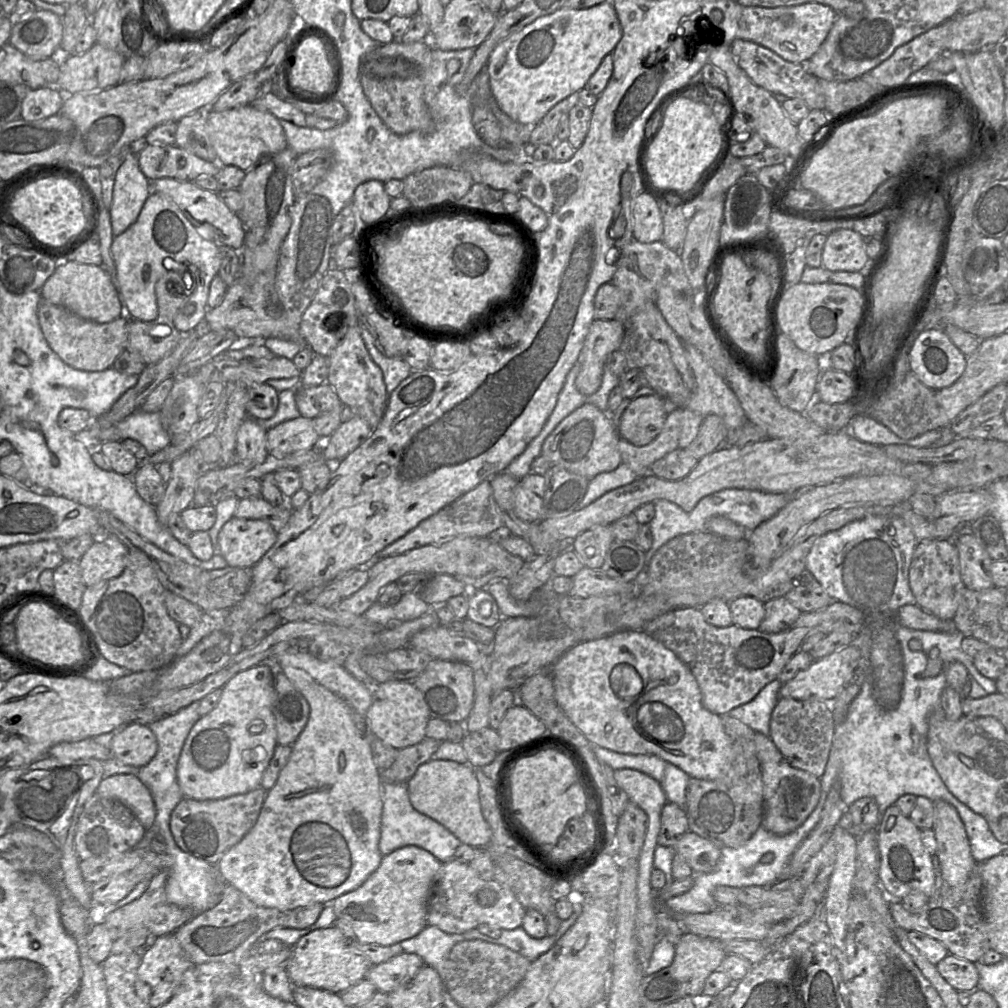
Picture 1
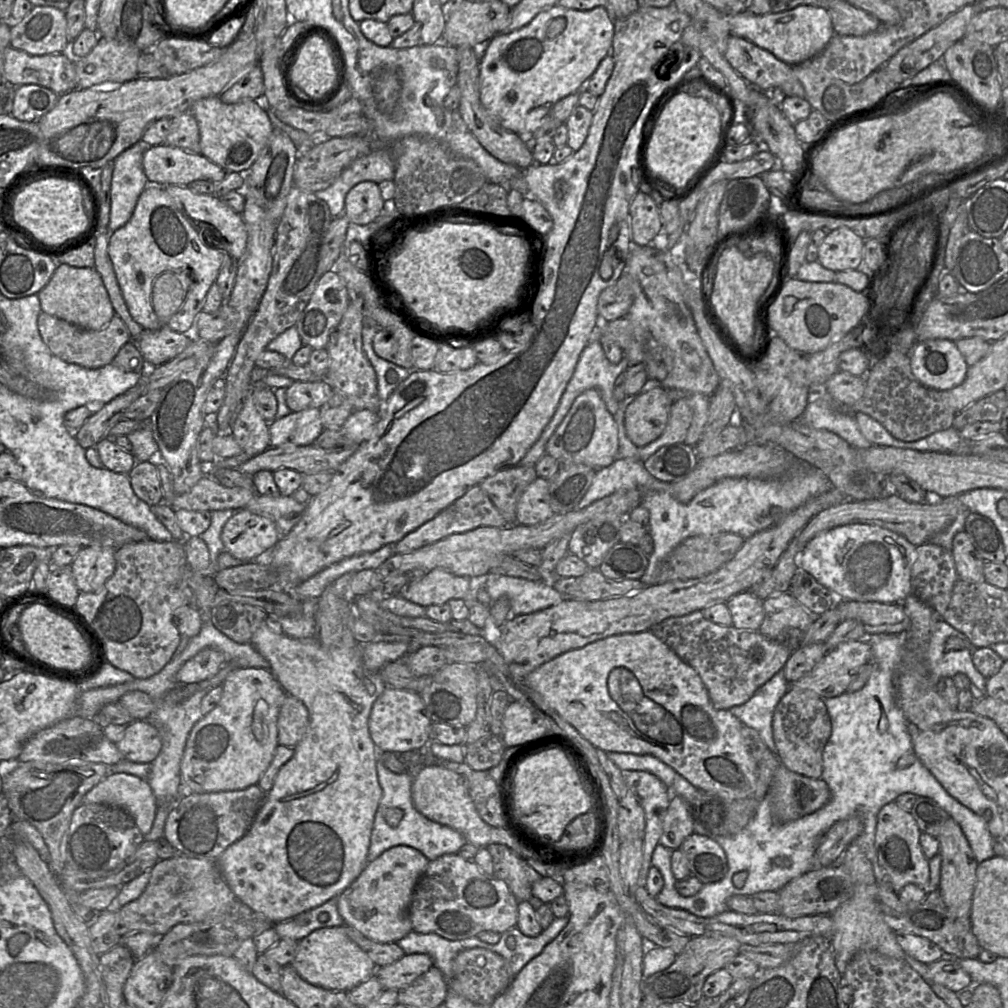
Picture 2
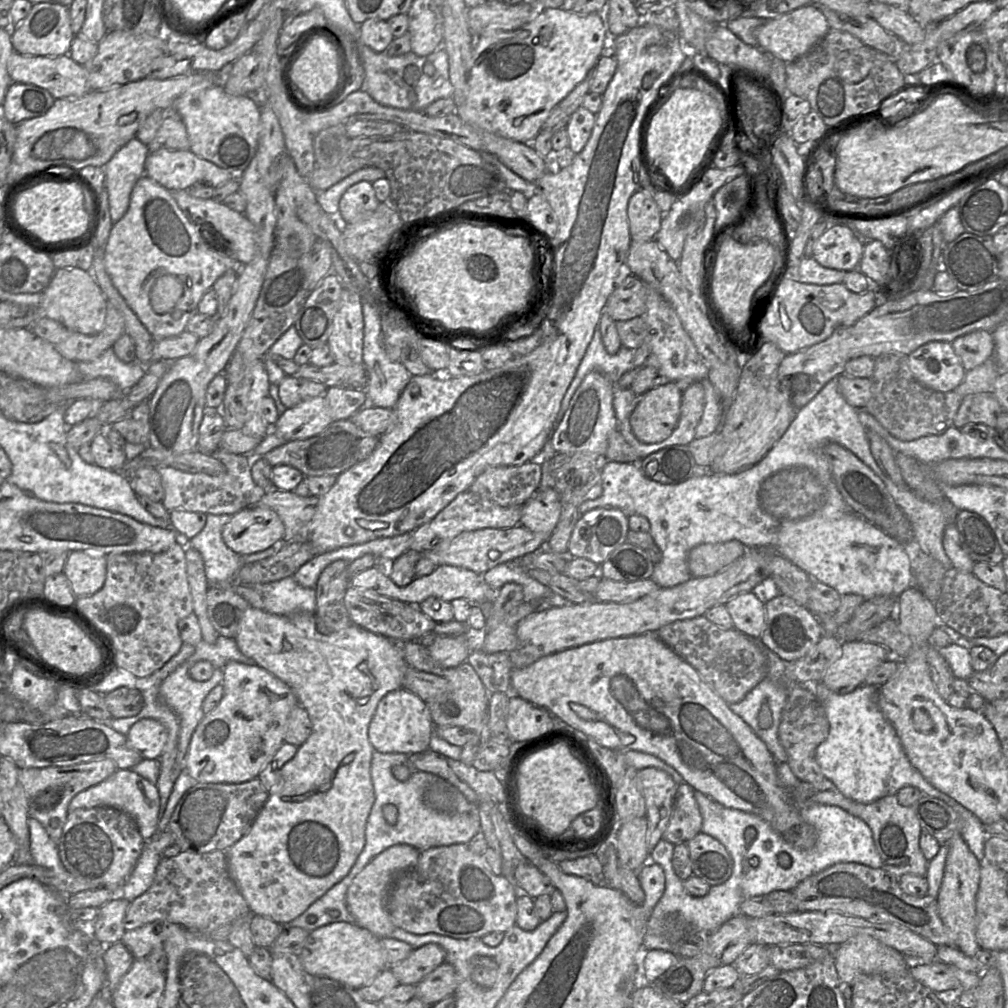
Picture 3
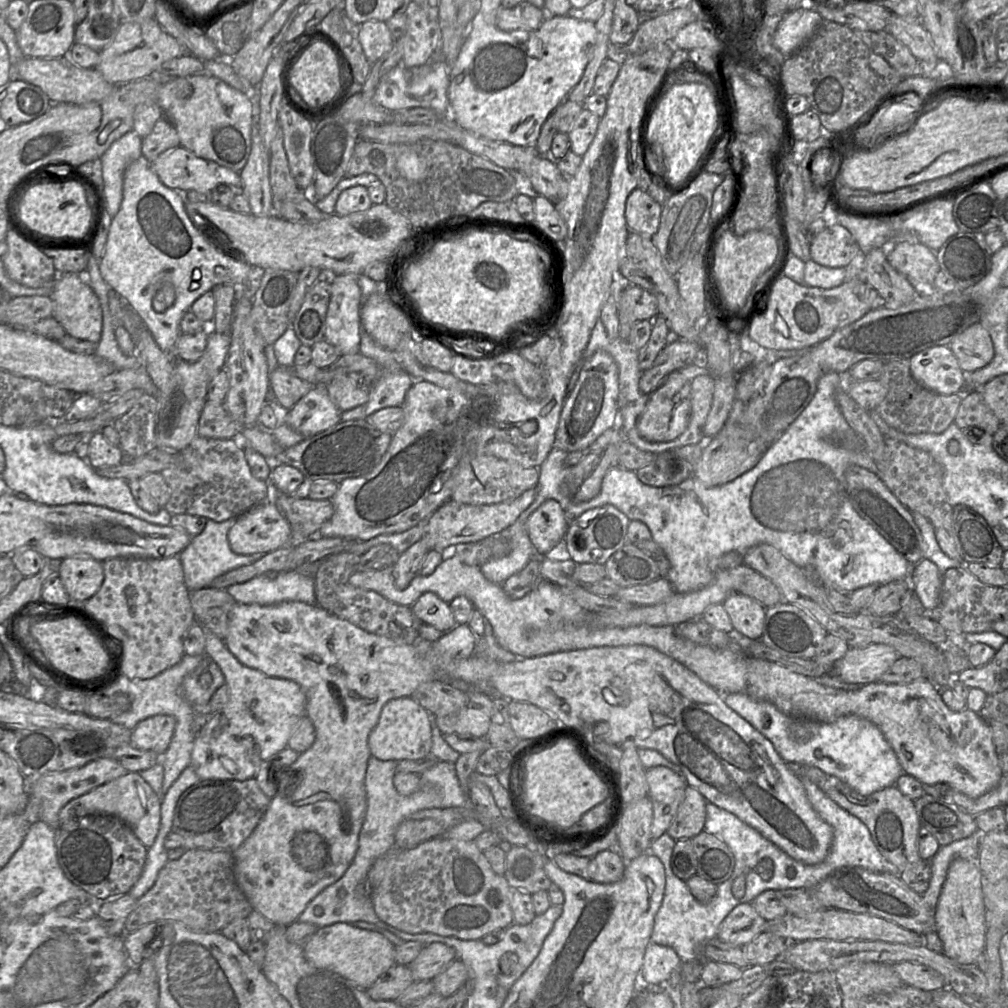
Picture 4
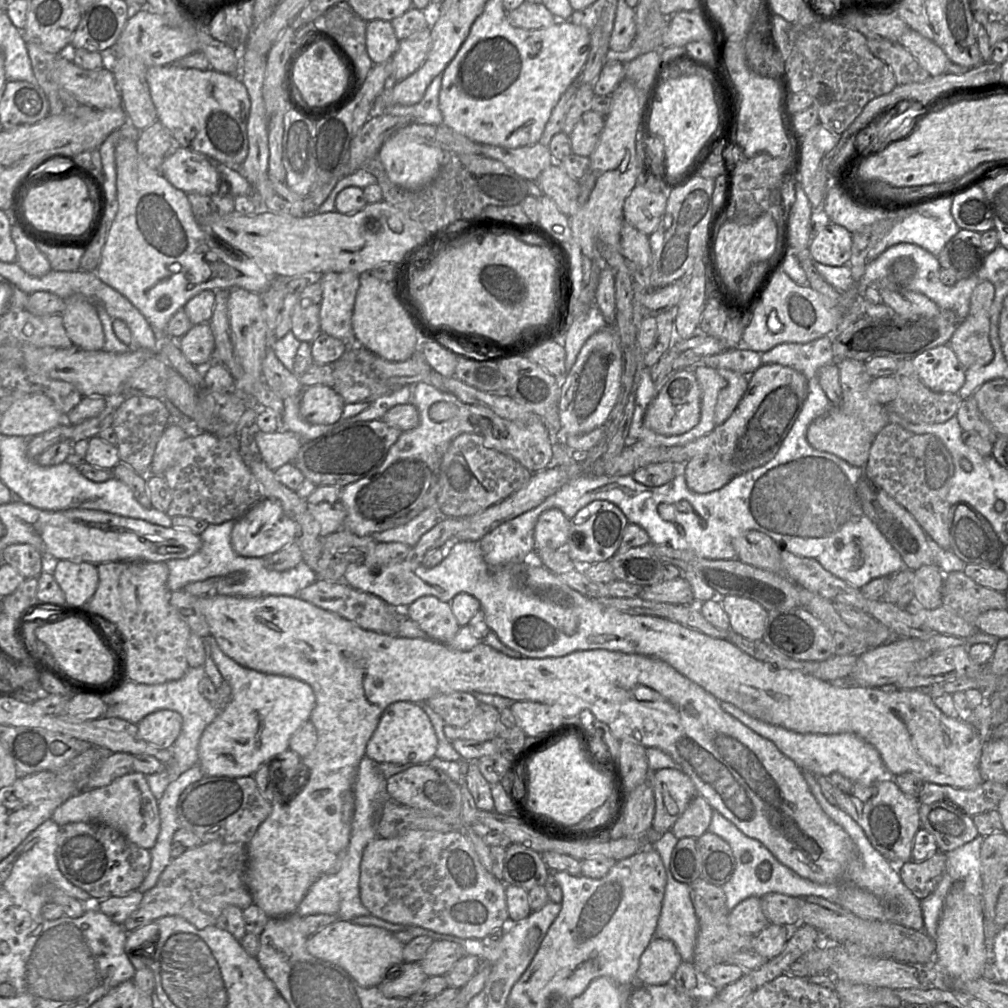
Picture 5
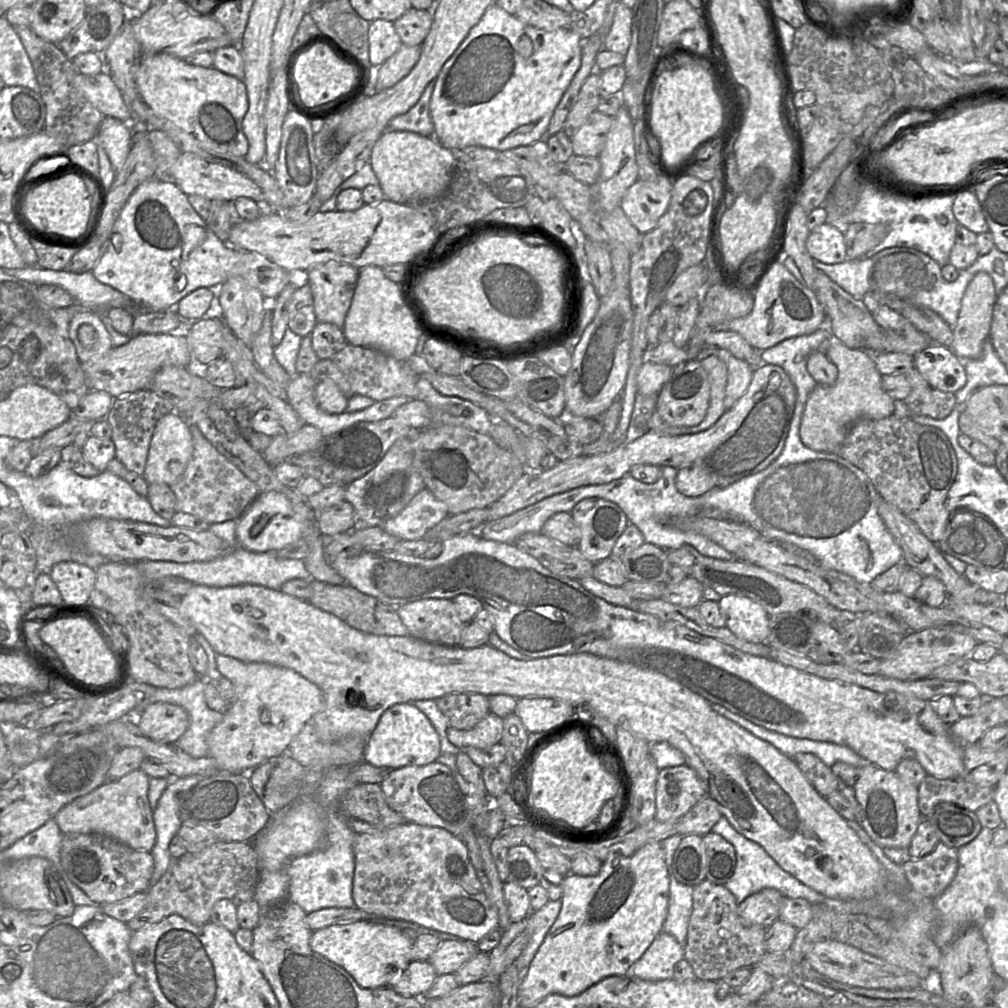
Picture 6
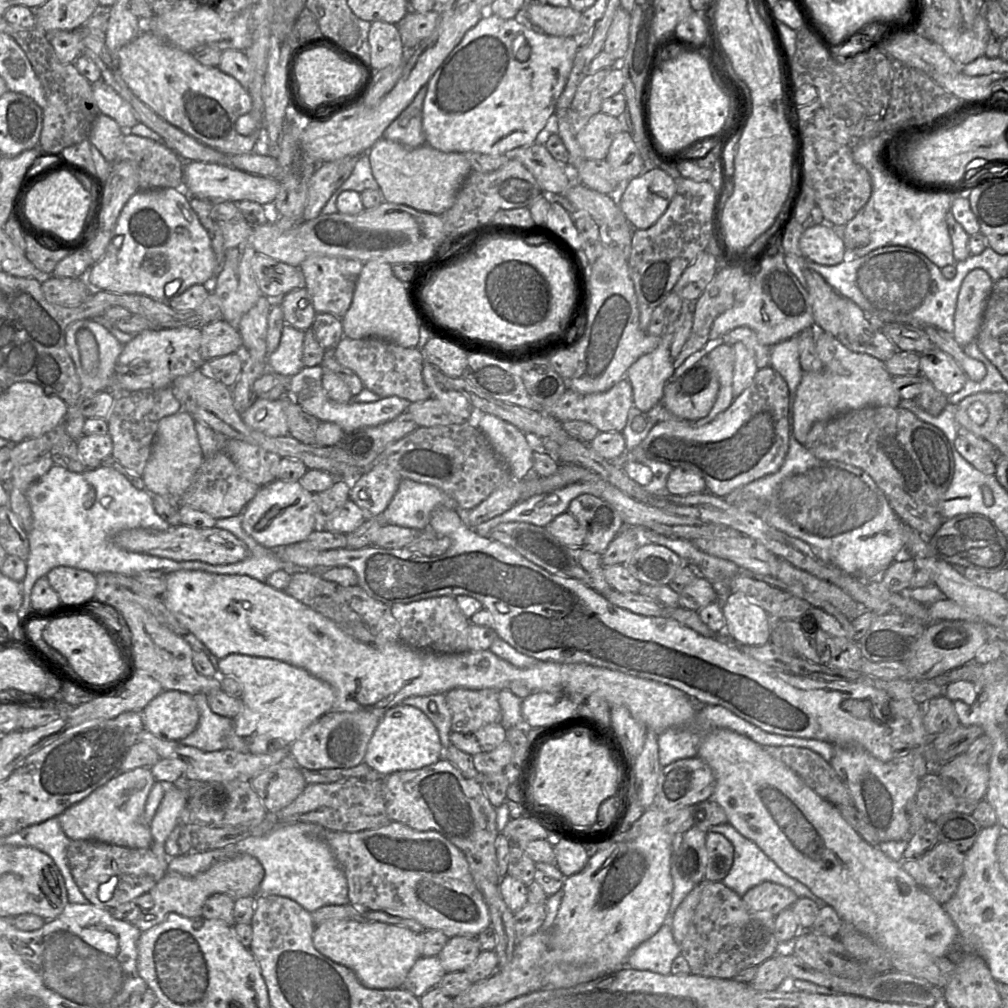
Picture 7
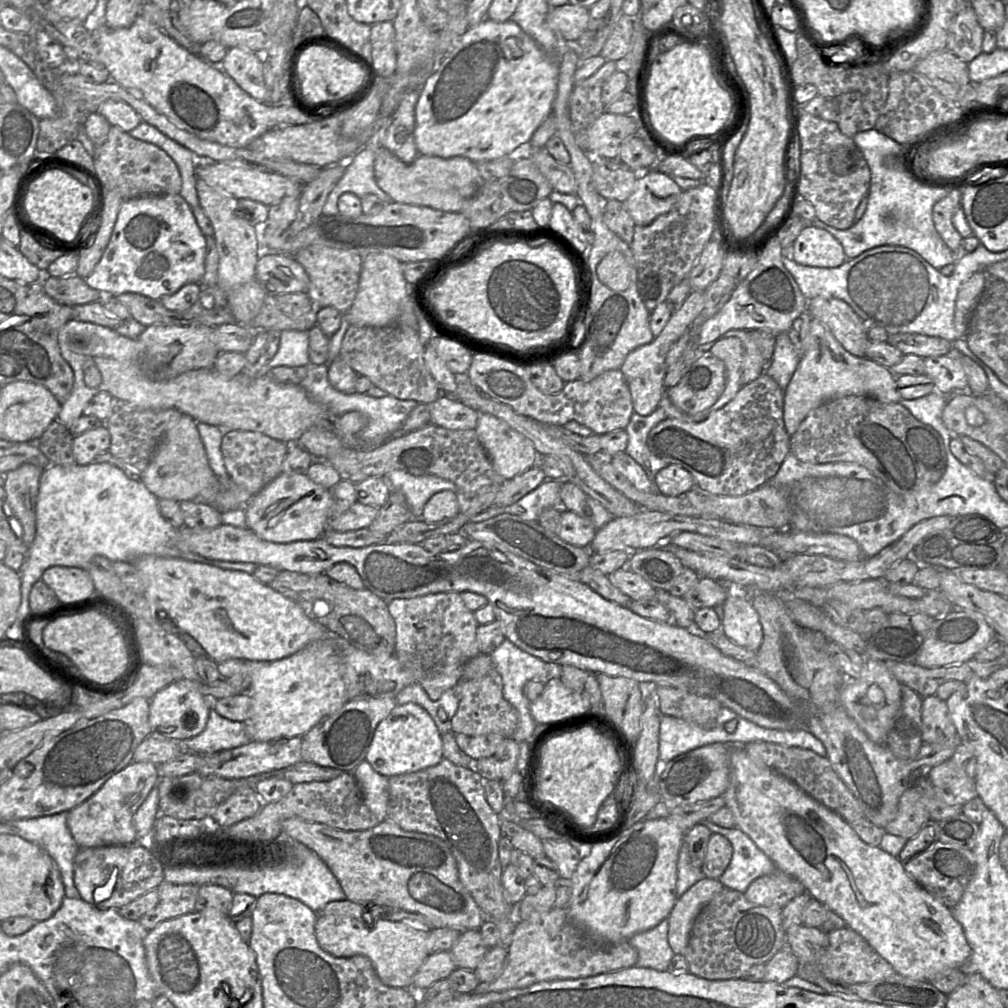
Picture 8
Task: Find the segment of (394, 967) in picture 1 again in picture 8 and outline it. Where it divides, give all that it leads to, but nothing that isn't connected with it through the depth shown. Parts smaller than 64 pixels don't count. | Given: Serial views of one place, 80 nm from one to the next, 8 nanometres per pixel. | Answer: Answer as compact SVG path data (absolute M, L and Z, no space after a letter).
M470 929L461 933L458 941L449 952L457 968L473 971L488 949L483 943L480 931Z

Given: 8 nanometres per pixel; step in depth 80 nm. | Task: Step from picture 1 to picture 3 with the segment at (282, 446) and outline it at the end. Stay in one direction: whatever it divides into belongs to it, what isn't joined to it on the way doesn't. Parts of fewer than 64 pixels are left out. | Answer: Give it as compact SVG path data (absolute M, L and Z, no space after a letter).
M322 395L287 409L271 430L287 443L313 437L333 422L326 398Z

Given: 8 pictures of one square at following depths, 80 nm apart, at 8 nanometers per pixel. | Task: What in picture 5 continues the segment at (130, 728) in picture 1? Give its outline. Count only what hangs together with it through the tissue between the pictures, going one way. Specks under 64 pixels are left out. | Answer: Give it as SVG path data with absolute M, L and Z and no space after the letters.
M173 710L154 711L137 723L139 736L149 744L170 749L182 728L182 716Z

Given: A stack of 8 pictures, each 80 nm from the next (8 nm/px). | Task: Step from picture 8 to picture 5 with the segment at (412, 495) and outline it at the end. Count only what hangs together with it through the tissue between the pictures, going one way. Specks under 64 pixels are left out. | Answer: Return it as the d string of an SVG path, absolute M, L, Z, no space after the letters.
M431 506L424 509L420 514L418 514L408 523L382 532L375 533L372 536L377 543L399 542L413 547L419 541L421 536L424 535L427 531L429 531L432 527L434 527L442 518L447 517L442 517L442 515L438 512L436 506Z

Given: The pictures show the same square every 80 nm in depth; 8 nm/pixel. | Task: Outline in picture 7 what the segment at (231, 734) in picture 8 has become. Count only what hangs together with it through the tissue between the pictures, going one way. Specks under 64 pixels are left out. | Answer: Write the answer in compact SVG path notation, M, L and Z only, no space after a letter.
M198 693L192 696L199 711L199 722L196 729L180 742L205 752L226 749L233 720L214 713L208 705L207 695Z

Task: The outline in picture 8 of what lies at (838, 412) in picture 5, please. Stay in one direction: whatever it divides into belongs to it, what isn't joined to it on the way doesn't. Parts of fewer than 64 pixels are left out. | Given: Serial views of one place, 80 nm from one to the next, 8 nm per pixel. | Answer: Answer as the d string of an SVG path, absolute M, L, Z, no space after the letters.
M812 318L806 347L785 390L783 419L789 436L799 428L813 409L844 396L869 396L886 403L902 399L896 387L896 375L889 368L868 357L858 357L847 351L819 320Z

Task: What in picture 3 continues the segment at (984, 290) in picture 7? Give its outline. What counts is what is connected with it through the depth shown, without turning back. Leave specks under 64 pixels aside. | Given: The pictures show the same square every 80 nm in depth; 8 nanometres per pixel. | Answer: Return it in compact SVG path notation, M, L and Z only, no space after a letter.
M985 330L960 336L951 344L966 371L982 365L994 355L993 335Z

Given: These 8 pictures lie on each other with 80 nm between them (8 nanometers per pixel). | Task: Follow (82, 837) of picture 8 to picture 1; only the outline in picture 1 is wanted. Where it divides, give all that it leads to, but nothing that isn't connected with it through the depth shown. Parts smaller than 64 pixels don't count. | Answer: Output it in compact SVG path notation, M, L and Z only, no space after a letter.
M118 774L103 778L96 793L126 805L146 831L154 827L156 808L148 788L136 775Z

